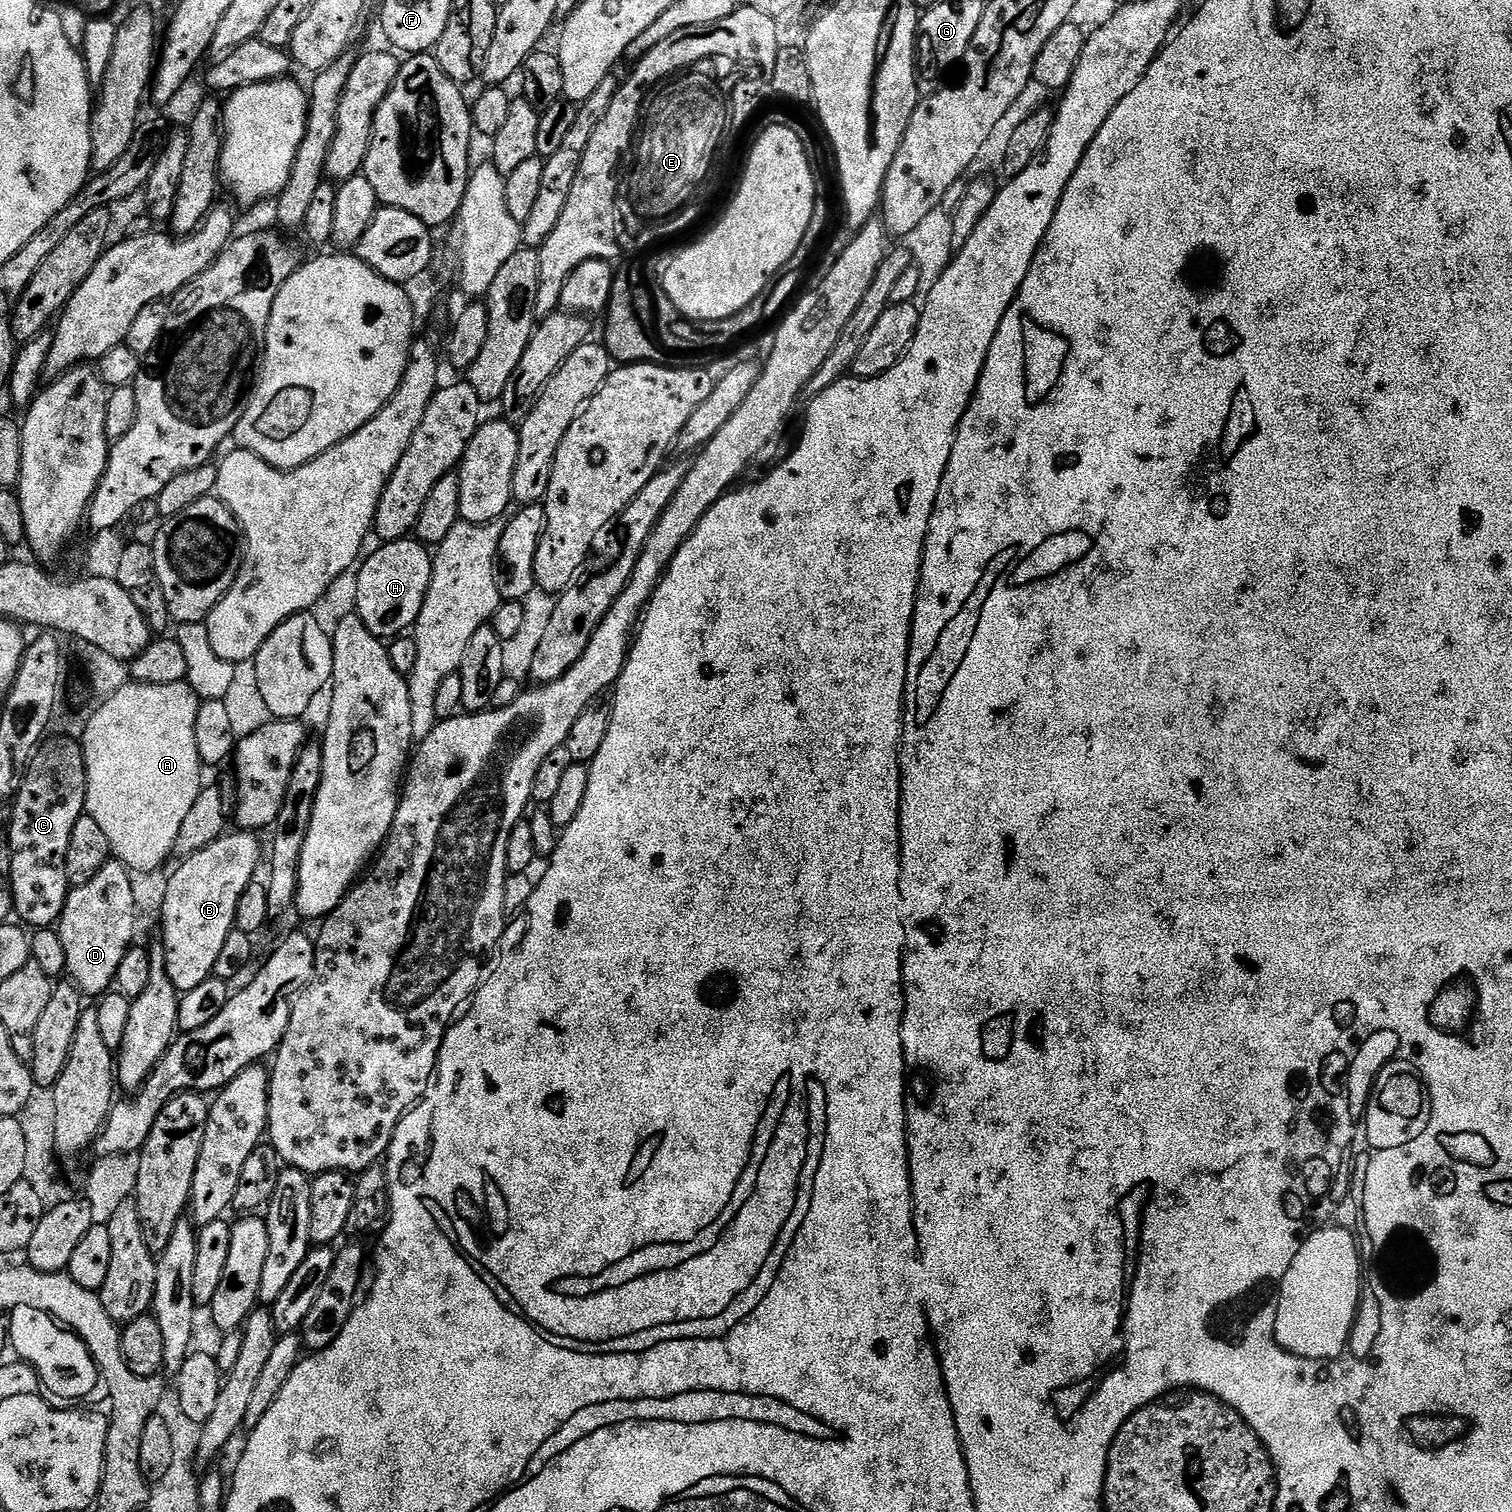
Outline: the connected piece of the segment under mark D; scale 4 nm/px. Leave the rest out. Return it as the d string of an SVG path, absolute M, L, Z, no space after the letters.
M119 860L108 861L86 886L78 886L69 891L64 909L58 921L58 931L62 938L62 947L66 950L67 975L71 983L80 989L85 997L99 997L113 987L118 965L126 958L126 950L133 947L136 936L136 892L132 889L133 873L129 872Z

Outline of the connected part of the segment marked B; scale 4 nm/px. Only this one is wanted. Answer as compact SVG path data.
M232 830L227 834L217 838L214 842L210 842L210 846L206 846L202 850L198 850L193 856L183 857L179 861L180 865L176 868L176 873L168 880L168 885L164 888L164 909L160 912L160 920L164 923L164 941L162 947L164 949L164 957L166 958L166 974L170 974L170 982L174 982L177 992L183 994L194 990L194 986L202 986L202 982L206 982L214 970L214 962L218 962L218 953L222 951L222 945L226 943L226 934L230 934L232 929L236 927L236 910L238 908L238 898L246 890L246 886L253 883L256 867L261 867L262 852L260 856L260 844L255 835L251 832L243 830Z

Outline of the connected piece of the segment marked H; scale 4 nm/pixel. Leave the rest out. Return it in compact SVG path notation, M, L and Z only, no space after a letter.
M415 538L389 540L379 546L368 561L365 559L359 565L354 612L376 636L396 638L415 625L422 602L426 602L432 581L433 553Z

